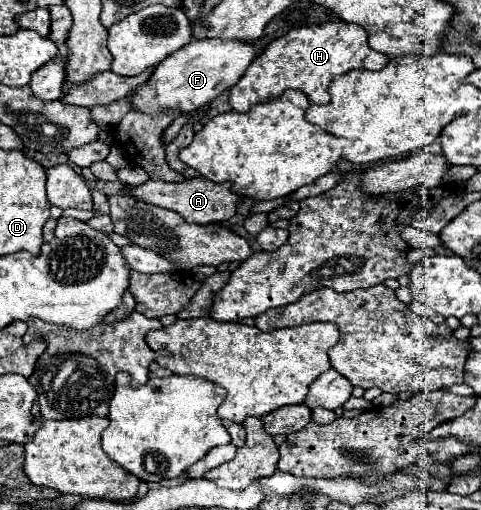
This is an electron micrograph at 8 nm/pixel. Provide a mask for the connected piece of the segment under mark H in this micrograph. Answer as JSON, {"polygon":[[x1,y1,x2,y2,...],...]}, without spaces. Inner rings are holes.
{"polygon":[[326,22,320,26,304,26,272,40,266,50,248,66,236,86,230,88,230,106,236,112,248,112,252,104,278,98,284,90,302,90,312,104,330,102,330,84,336,76,356,68,381,70,388,58,368,46,368,34,362,26,348,22]]}

